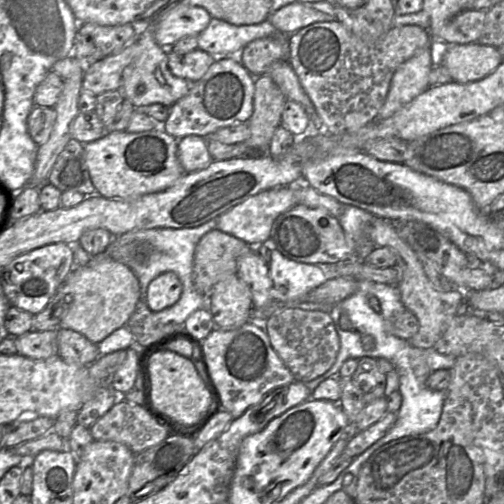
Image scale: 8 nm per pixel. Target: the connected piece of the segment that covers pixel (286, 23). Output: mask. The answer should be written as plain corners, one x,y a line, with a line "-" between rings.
296,1
271,13
266,19
281,33
291,35
317,22
333,21
336,18

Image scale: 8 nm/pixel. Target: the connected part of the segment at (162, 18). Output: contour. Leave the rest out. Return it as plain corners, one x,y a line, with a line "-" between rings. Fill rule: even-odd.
179,1
156,17
153,23
155,40
161,47
169,49
185,36
198,36
211,19
212,16
203,7

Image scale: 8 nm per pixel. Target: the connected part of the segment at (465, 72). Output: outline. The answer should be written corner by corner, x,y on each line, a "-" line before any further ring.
448,43
441,66
447,68
452,82
469,83
485,78
502,62
497,47
478,43

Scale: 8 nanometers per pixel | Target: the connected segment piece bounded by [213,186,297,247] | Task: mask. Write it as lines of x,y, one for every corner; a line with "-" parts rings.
291,186
276,187
249,197
217,218
217,229
235,236
254,247
269,242
271,228
275,219
282,213
297,205

